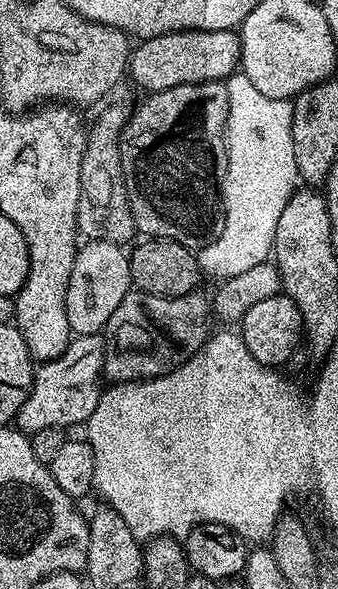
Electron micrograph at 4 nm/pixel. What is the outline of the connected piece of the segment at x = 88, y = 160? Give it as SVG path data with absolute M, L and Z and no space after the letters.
M111 105L89 125L85 155L81 159L79 202L75 216L78 232L88 241L103 240L123 247L137 233L131 204L127 198L127 188L123 182L119 150L119 136L123 134L128 116L128 110L123 110L119 105Z

